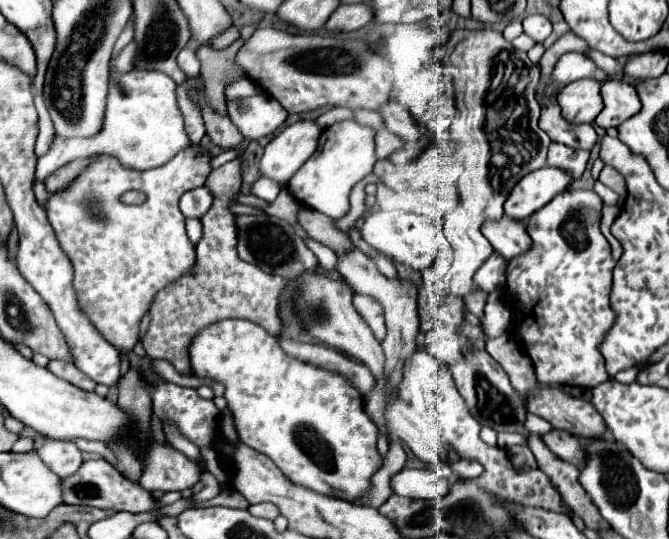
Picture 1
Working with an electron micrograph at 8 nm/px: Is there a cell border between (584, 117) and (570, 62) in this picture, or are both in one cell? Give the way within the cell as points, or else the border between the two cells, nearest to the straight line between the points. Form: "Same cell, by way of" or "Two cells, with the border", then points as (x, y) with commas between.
Two cells, with the border (559, 88), (584, 78), (593, 78), (602, 82)

